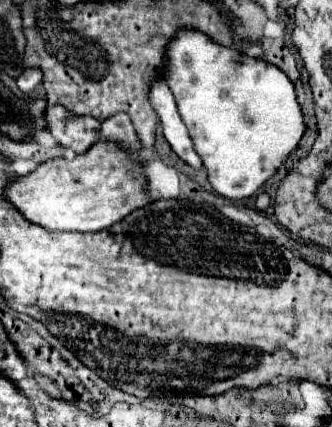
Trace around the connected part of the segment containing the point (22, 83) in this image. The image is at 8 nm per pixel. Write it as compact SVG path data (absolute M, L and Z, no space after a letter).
M25 70L25 74L21 74L21 78L17 78L17 86L23 94L31 94L37 86L41 84L41 70Z

